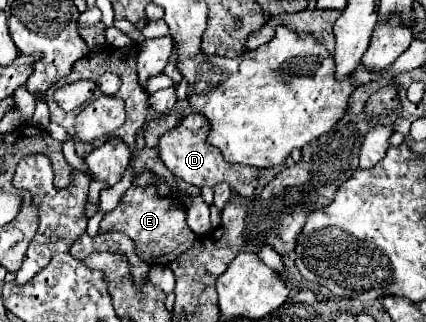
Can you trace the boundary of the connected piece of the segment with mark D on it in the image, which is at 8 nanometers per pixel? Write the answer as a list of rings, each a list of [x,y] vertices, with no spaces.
[[[190,114],[190,116],[186,116],[180,122],[180,126],[176,126],[174,130],[166,132],[160,138],[158,152],[160,152],[162,162],[176,174],[176,178],[180,178],[186,184],[202,188],[202,186],[216,186],[220,182],[228,182],[232,186],[232,190],[238,192],[240,196],[248,196],[248,198],[254,196],[254,190],[258,186],[260,170],[252,168],[252,166],[242,166],[242,164],[230,164],[230,162],[226,162],[222,158],[222,152],[216,146],[212,146],[212,144],[206,142],[208,132],[210,132],[208,120],[202,114]]]

